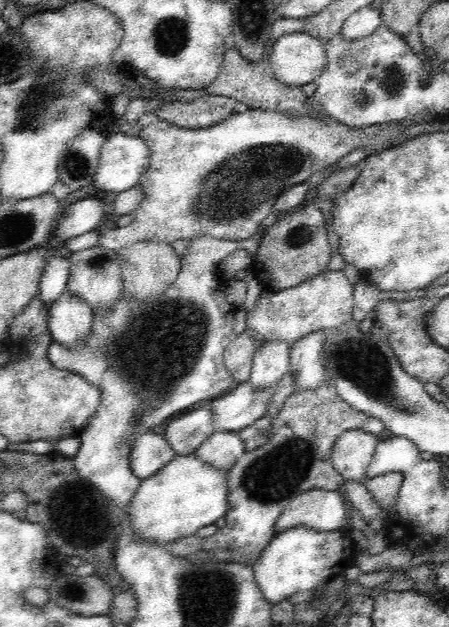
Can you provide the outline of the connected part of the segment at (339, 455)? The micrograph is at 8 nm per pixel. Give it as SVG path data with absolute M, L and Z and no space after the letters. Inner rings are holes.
M366 430L344 431L331 449L334 469L345 481L360 481L374 455L379 440Z

